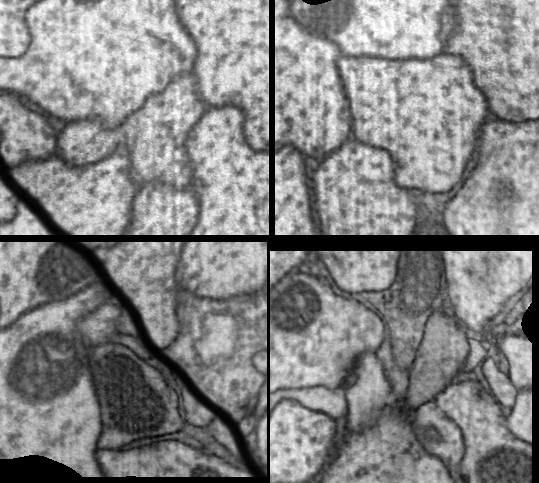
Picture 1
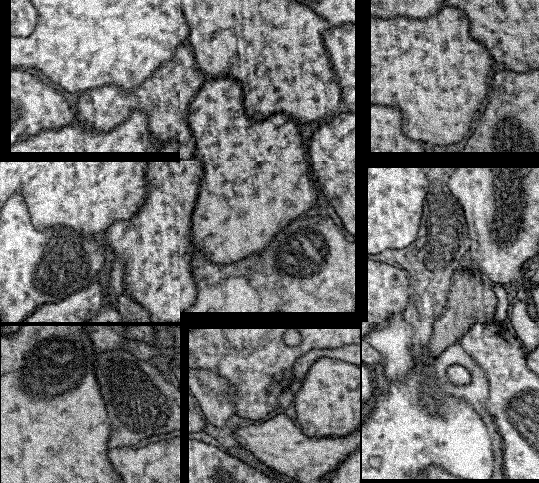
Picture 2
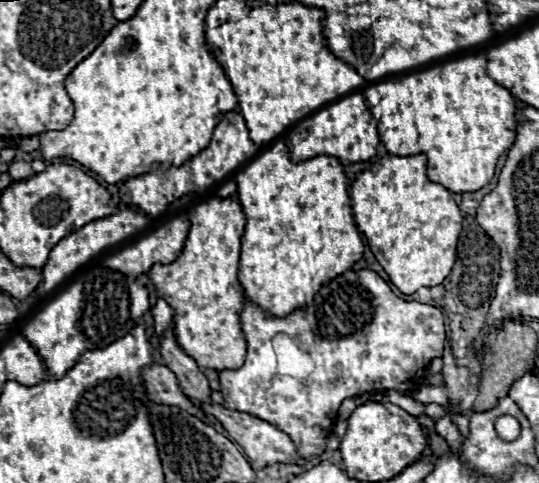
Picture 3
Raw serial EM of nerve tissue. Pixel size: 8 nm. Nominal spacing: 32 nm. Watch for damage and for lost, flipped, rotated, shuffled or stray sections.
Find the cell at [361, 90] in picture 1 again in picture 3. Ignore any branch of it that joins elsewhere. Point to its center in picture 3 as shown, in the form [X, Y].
[450, 110]

